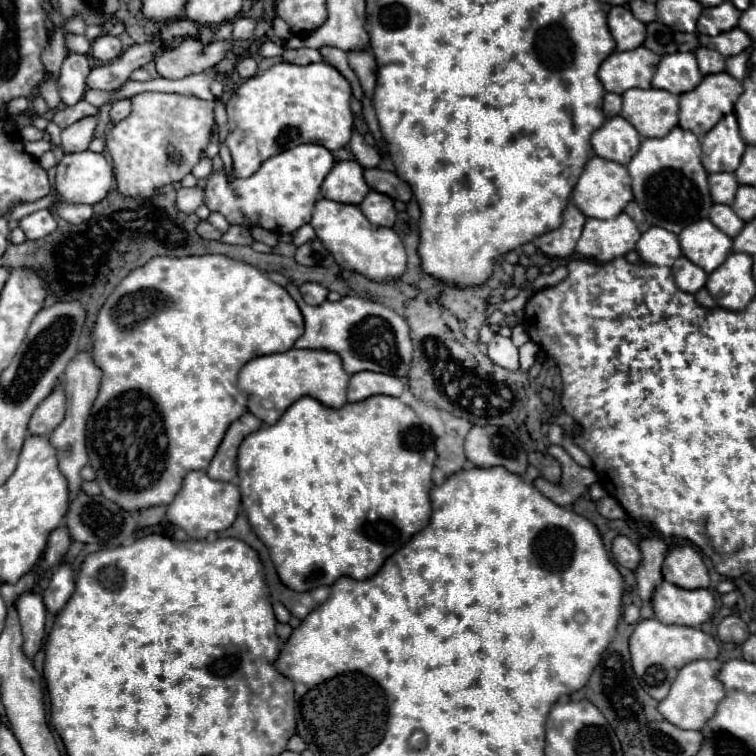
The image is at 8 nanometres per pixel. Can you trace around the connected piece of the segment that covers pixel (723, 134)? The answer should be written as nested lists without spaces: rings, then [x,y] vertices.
[[[726,114],[702,140],[702,164],[706,172],[734,172],[746,150],[734,114]]]

